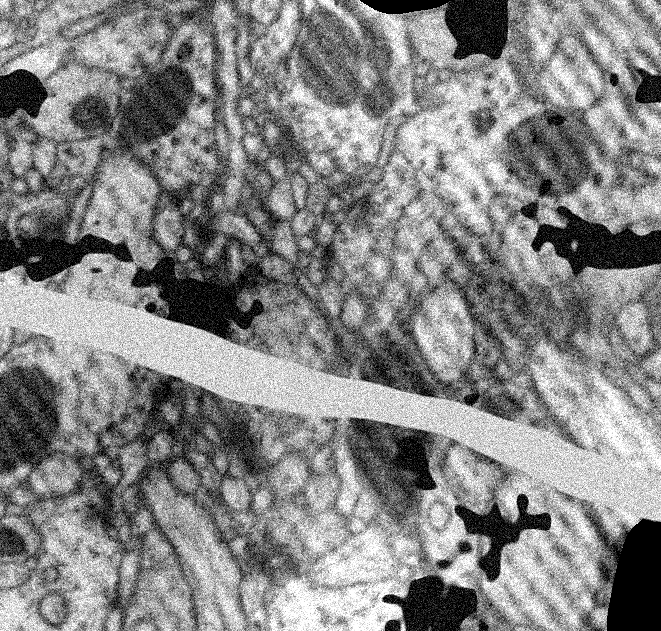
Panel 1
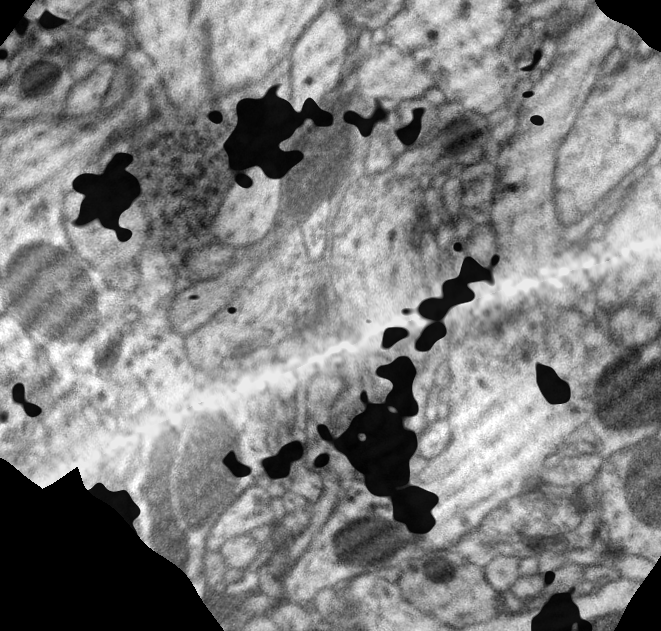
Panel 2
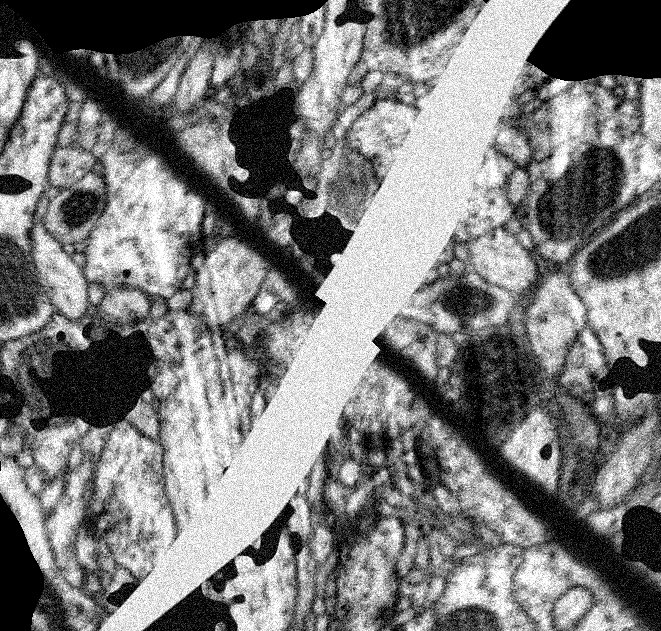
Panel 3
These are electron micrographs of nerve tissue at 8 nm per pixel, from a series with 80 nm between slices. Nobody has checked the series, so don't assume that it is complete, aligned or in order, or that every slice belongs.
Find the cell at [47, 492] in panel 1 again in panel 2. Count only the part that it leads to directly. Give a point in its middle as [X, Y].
[631, 327]

